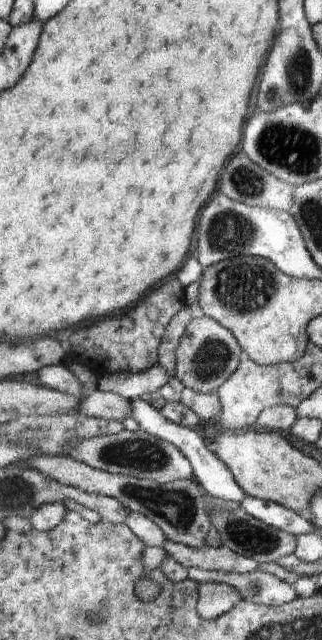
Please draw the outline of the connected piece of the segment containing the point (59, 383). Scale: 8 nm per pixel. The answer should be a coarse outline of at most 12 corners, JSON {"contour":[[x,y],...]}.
{"contour":[[65,363],[44,367],[38,378],[46,388],[79,399],[86,395]]}

